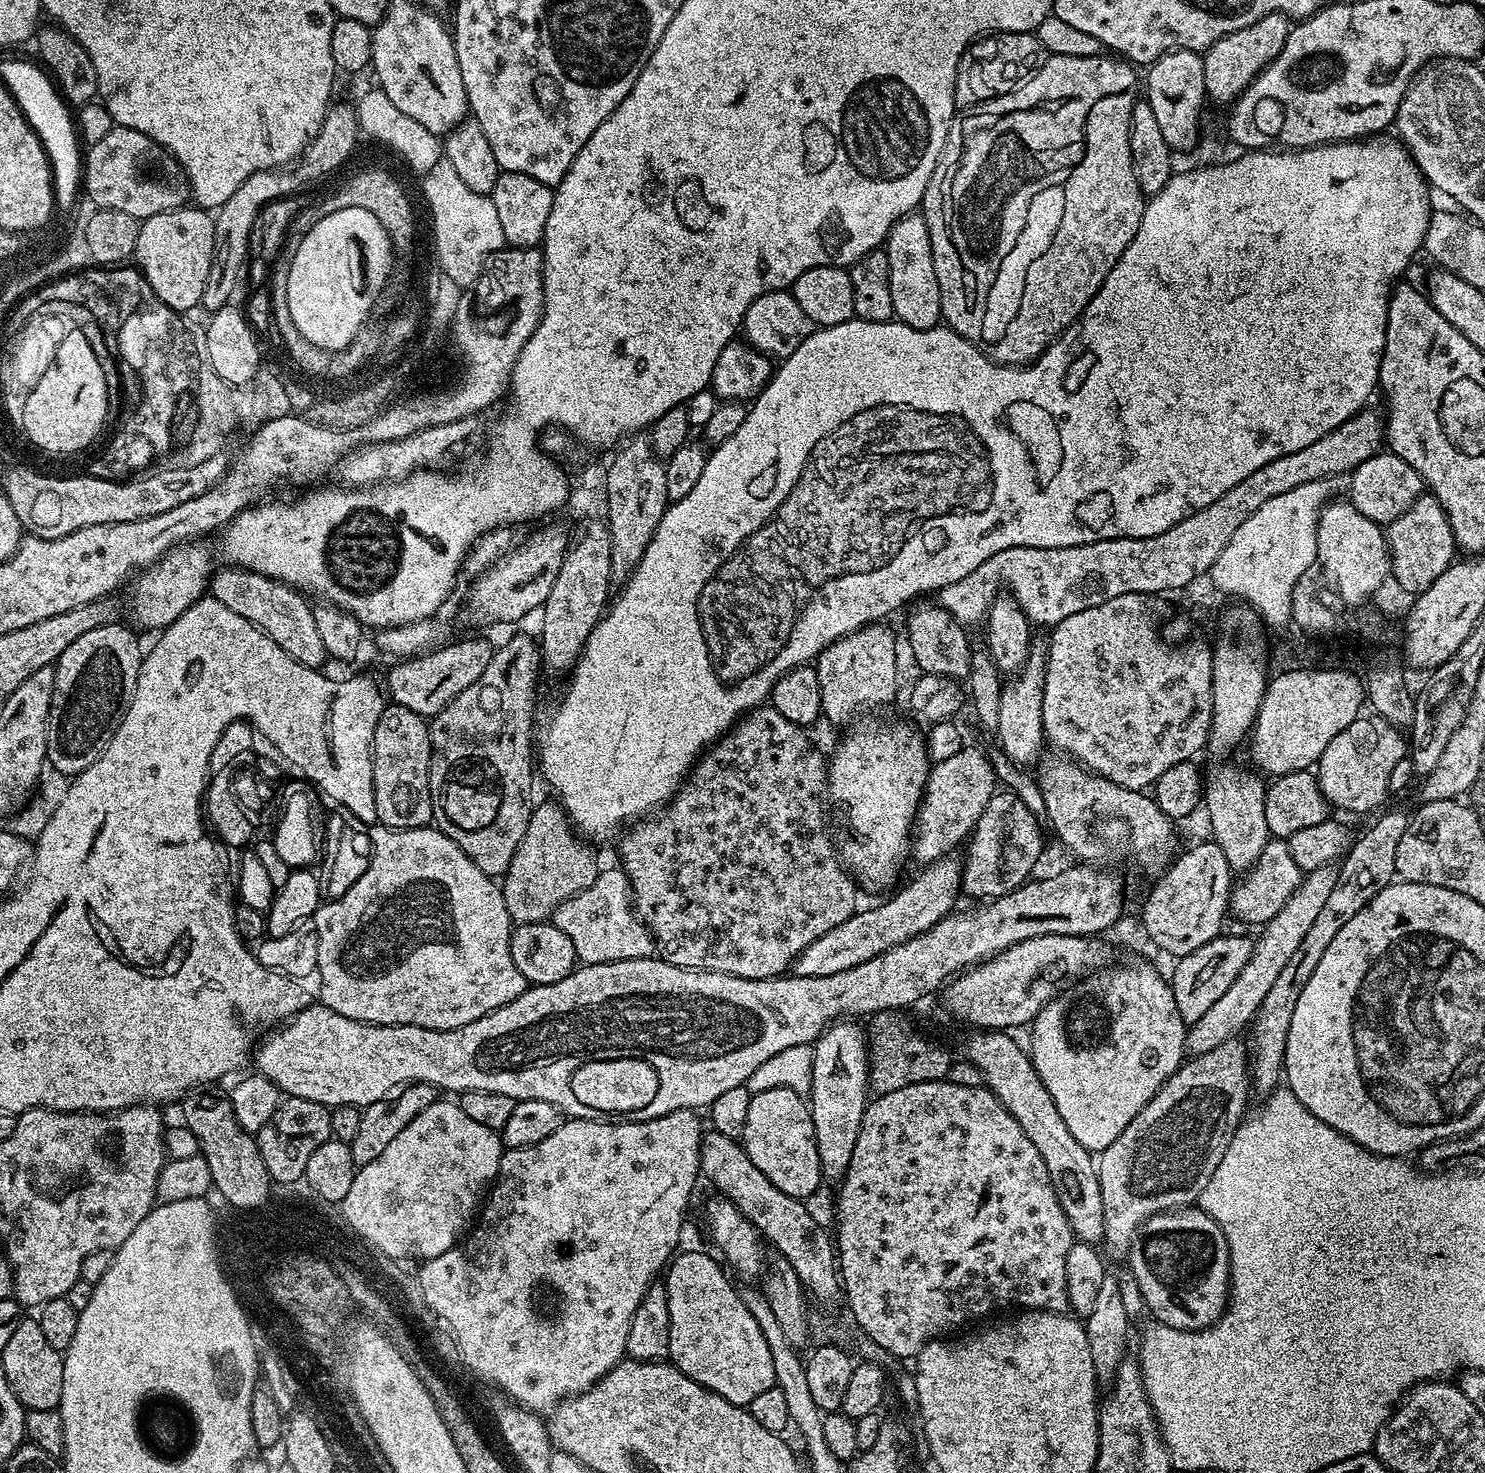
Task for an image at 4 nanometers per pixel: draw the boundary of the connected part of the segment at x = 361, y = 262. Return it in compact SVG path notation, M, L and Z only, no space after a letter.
M347 208L325 216L302 239L286 282L296 332L318 349L338 352L350 346L379 297L382 274L391 266L391 251L382 222L370 210Z

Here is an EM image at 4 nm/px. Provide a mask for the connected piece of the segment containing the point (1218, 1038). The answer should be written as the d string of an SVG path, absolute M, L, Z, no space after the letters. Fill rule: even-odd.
M1327 864L1307 873L1301 879L1298 890L1290 894L1290 902L1286 902L1286 906L1282 906L1282 910L1278 910L1278 914L1259 929L1260 937L1255 937L1250 958L1246 966L1242 966L1242 974L1238 974L1230 990L1226 990L1226 994L1222 994L1222 998L1218 998L1218 1002L1214 1002L1214 1006L1210 1006L1210 1010L1206 1010L1206 1014L1187 1029L1184 1046L1192 1056L1201 1056L1222 1046L1222 1042L1237 1037L1247 1024L1249 1027L1255 1021L1256 1012L1270 991L1270 985L1286 967L1286 961L1294 955L1294 950L1298 950L1310 926L1314 926L1314 918L1318 918L1322 906L1326 906L1326 898L1330 898L1330 890L1334 890L1339 873L1336 864Z

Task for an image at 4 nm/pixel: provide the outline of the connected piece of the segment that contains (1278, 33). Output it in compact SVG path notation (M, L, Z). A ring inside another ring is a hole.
M1280 12L1266 14L1266 18L1258 18L1254 26L1246 26L1246 30L1234 30L1234 34L1226 34L1226 38L1218 38L1202 55L1204 73L1206 74L1206 96L1216 104L1231 105L1254 82L1254 78L1278 54L1282 54L1282 46L1286 46L1286 38L1290 27L1289 17Z

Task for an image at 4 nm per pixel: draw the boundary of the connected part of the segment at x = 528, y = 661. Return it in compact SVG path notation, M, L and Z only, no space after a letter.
M512 636L497 647L490 658L490 666L474 686L462 690L446 710L431 717L432 757L430 758L430 798L432 819L446 838L460 847L487 876L503 877L507 872L522 834L530 822L534 807L532 800L532 772L534 776L534 732L532 710L536 706L536 678L542 673L539 643L528 636Z

